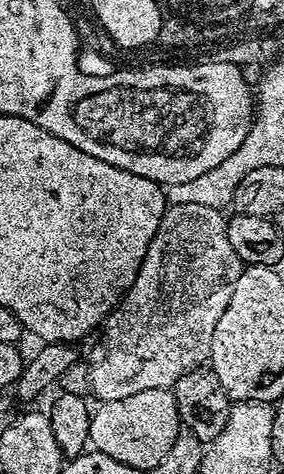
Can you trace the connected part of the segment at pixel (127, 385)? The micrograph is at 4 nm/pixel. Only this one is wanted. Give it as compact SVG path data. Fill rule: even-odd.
M198 202L165 207L162 222L142 258L134 282L121 295L119 304L104 317L95 337L96 345L86 356L91 395L103 402L130 398L130 394L142 390L171 389L182 374L201 367L212 355L214 326L218 326L218 318L222 318L222 310L226 310L234 295L234 285L245 266L238 254L234 254L234 246L230 246L228 222L221 209L198 206Z

